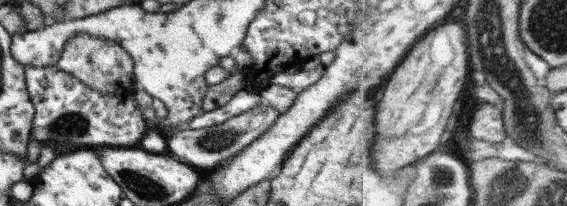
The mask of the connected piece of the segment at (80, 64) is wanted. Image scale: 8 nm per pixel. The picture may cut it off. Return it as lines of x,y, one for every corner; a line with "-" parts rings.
78,32
65,45
56,65
59,70
72,74
89,89
125,95
138,87
134,75
134,63
128,52
118,42

